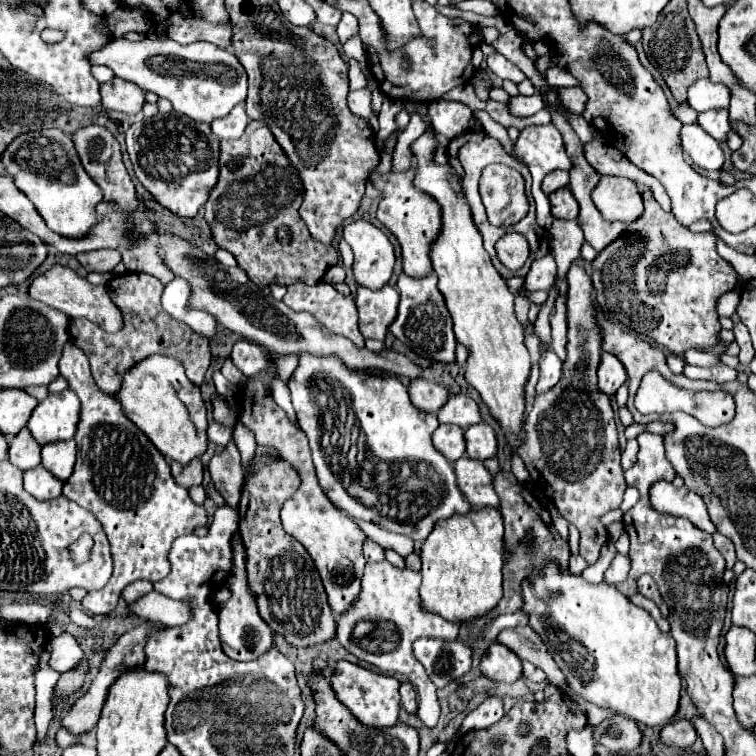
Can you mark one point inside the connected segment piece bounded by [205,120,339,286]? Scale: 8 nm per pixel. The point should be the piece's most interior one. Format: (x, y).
(258, 191)

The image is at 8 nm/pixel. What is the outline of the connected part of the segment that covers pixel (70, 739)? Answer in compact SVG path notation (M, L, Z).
M61 728L61 730L55 734L55 742L57 742L57 746L67 748L67 746L71 746L71 744L79 744L79 742L81 742L81 736L73 736L73 734L69 734L65 728Z

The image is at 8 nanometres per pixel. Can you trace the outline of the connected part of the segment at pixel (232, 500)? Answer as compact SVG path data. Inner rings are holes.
M233 439L221 453L211 458L209 474L217 492L225 498L225 502L231 508L237 506L243 488L243 472L241 472L241 456Z

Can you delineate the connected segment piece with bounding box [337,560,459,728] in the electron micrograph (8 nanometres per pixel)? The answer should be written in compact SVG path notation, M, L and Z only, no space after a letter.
M367 562L365 574L363 574L363 588L359 594L359 600L351 612L343 614L337 622L337 638L341 646L357 656L359 660L365 660L373 666L377 666L385 674L403 674L409 682L417 686L419 694L419 712L417 716L427 728L435 728L439 722L439 700L435 694L435 684L427 678L423 666L413 656L413 642L423 636L439 638L439 640L455 640L459 634L459 624L447 622L441 616L427 614L419 606L419 584L421 574L415 570L399 570L393 564L379 562Z

